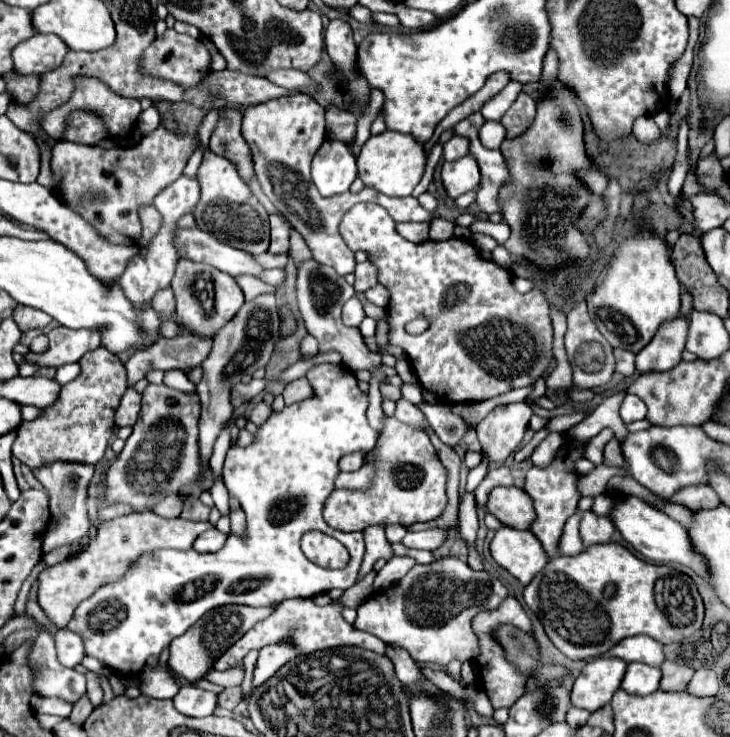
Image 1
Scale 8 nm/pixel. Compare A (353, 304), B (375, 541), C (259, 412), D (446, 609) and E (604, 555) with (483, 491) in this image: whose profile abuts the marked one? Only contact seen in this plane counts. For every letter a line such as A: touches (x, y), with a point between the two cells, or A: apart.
A: apart
B: apart
C: apart
D: apart
E: apart

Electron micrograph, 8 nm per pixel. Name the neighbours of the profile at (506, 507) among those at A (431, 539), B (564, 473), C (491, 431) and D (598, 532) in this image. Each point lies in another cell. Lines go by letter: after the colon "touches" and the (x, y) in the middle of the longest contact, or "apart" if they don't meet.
A: apart
B: touches (533, 506)
C: apart
D: apart

